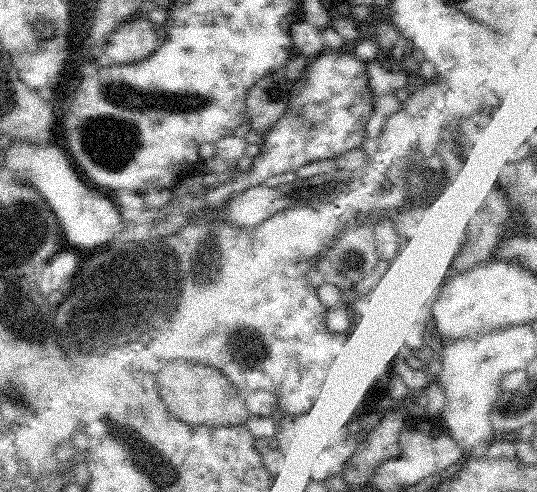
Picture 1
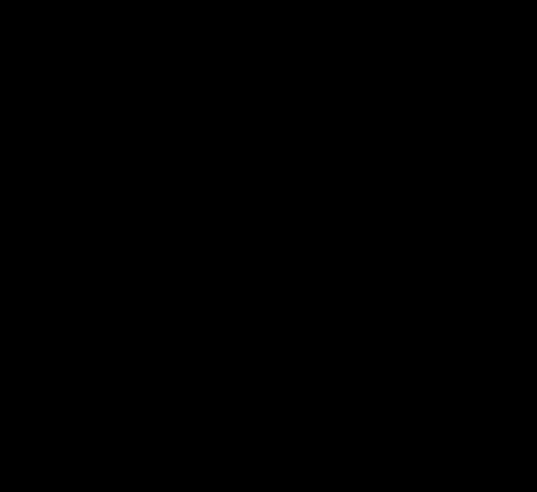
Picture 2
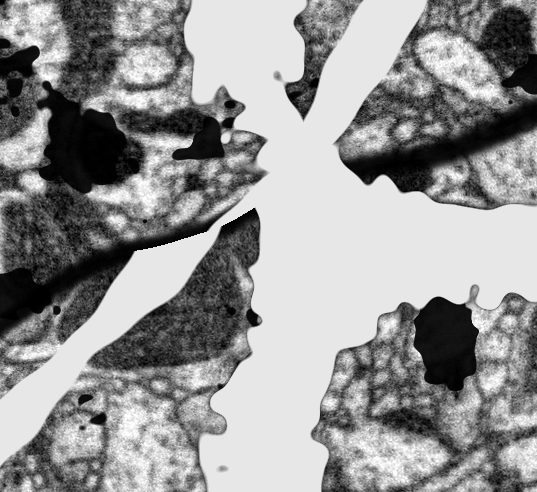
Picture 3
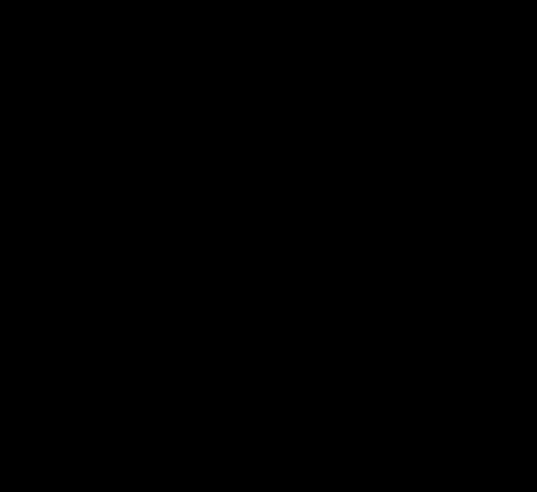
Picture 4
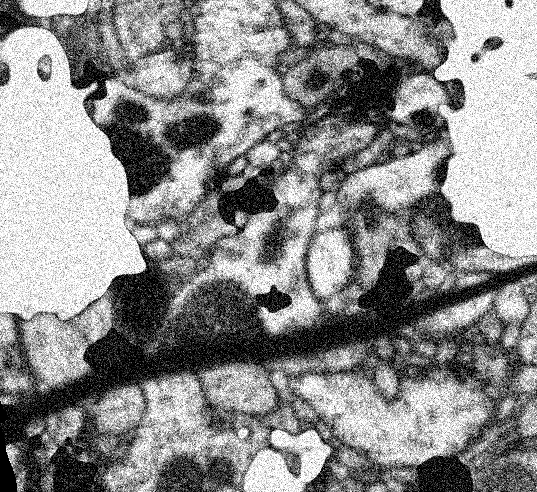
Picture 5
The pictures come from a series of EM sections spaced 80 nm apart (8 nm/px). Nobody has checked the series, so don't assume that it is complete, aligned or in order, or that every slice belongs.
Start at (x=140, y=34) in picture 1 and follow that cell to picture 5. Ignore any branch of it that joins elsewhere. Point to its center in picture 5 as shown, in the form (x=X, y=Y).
(x=162, y=74)

